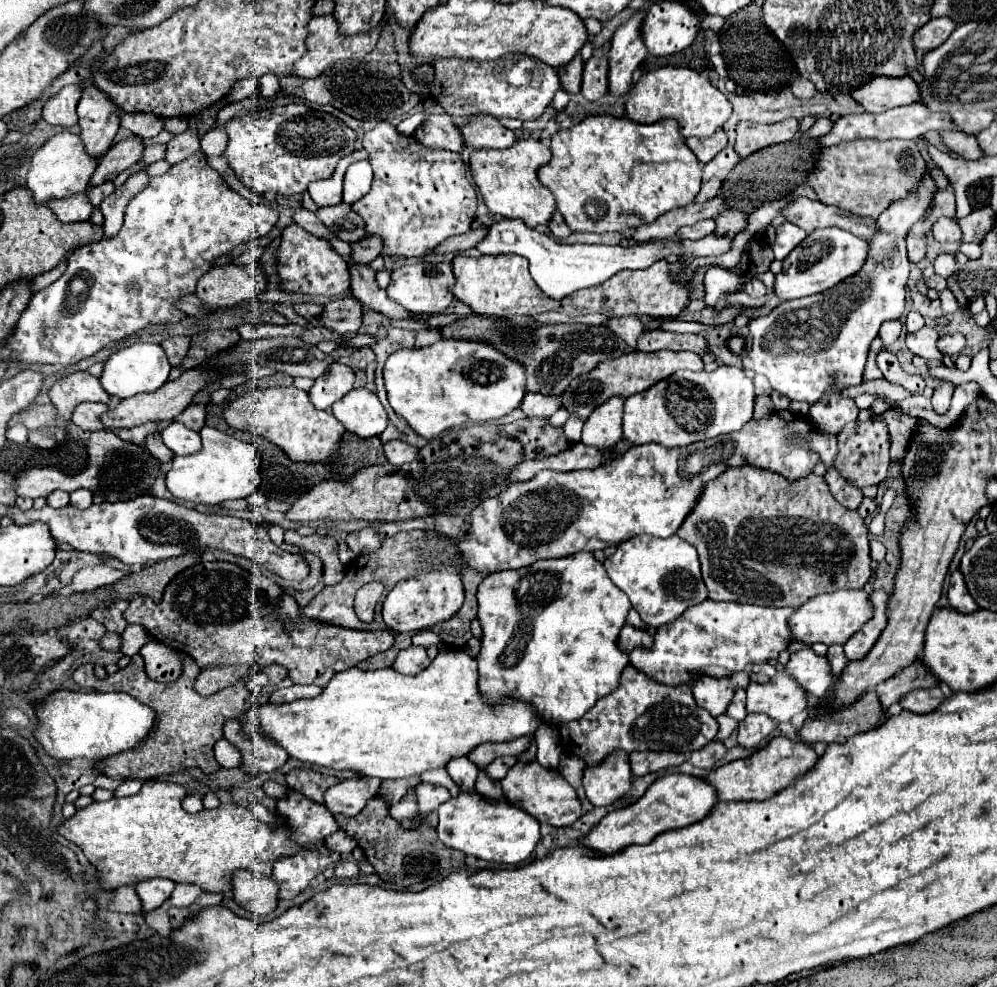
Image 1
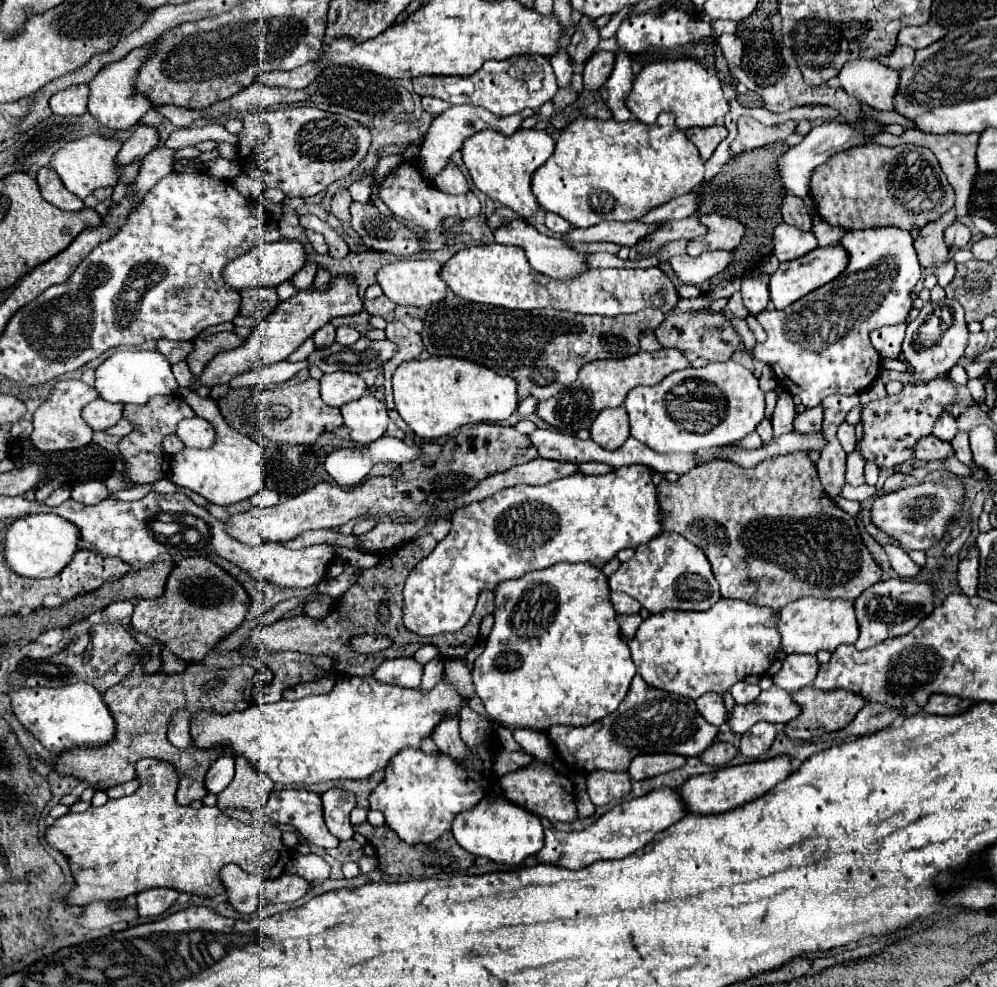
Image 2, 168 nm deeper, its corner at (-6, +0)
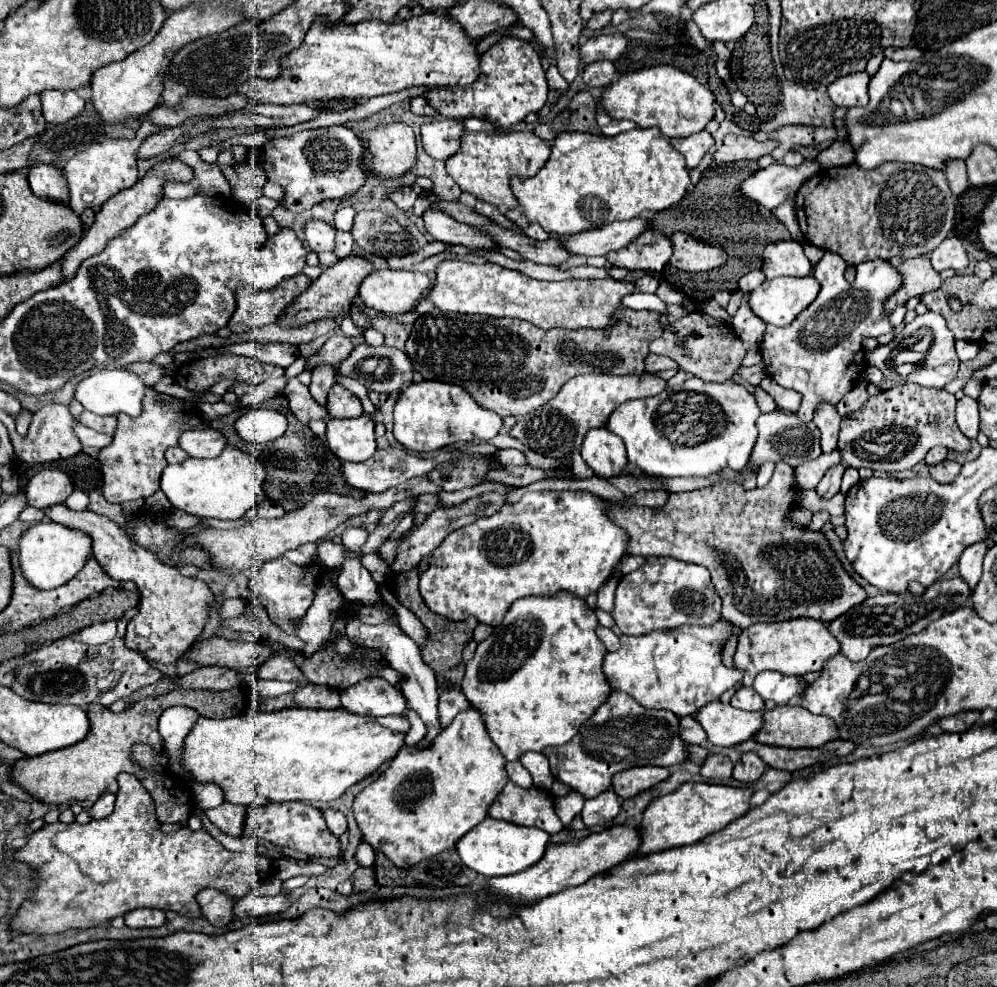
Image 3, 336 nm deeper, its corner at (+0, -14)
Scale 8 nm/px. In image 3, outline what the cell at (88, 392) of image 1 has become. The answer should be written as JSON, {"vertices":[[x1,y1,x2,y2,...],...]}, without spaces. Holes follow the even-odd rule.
{"vertices":[[47,402,43,404,43,408,39,408,33,414,33,420,29,424,29,432,25,438,21,438,19,434,13,438,13,448,15,448,15,456,27,464,43,464,43,462,53,462,53,460,63,460,63,458,71,458,75,454,81,452,81,444,79,438,75,436,73,430,75,418,69,412,69,406,63,404,55,404,55,402]]}

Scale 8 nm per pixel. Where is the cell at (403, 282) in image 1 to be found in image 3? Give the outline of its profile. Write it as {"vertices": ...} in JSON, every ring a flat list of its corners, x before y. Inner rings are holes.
{"vertices":[[375,270,359,288,359,298,367,308,385,314,413,312,423,292,431,288,427,274,409,270]]}

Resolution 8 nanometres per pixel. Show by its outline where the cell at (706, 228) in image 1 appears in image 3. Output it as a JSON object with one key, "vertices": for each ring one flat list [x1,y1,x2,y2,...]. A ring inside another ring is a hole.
{"vertices":[[647,230,637,240,633,240,627,248,609,252,605,258,613,266,627,268,631,272,635,270,661,272,671,258,671,238,657,230]]}

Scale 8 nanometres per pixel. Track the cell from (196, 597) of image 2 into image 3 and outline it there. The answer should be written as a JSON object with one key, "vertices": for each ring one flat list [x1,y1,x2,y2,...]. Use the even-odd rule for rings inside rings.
{"vertices":[[55,504,45,512,53,522,81,530,93,540,93,556,107,576,121,582,133,580,137,584,141,602,137,616,127,624,127,648,161,664,177,664,201,636,211,608,215,606,215,596,209,586,199,578,183,576,175,566,161,562,153,552,139,548,137,544,127,540,127,534,117,524,107,520,107,516,95,514,91,510,75,512,65,508,65,504]]}

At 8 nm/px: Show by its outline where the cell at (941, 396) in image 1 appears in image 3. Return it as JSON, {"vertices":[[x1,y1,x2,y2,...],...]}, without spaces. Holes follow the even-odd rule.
{"vertices":[[935,446,935,448,931,448,929,452,927,452,927,456,925,456,925,462,927,464,939,464,939,462,943,462,945,458,947,458,947,448,943,448,943,446]]}

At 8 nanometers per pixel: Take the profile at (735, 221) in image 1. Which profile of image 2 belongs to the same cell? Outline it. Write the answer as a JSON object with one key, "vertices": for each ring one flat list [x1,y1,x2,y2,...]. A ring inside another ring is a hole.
{"vertices":[[707,214,701,216,699,220,701,224,707,226,707,234,689,240,687,244,689,256,699,256,707,250,735,250,739,246,745,232,745,226,739,220,719,214]]}

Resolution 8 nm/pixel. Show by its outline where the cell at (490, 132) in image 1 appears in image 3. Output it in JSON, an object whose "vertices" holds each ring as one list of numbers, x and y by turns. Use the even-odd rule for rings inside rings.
{"vertices":[[437,120,421,126,421,142,425,152,435,160,447,160,461,148,463,120]]}

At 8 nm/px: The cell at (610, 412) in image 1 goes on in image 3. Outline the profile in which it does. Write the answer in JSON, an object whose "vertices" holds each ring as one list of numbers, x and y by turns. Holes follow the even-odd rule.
{"vertices":[[605,426,587,432,581,446,581,456,587,466,591,466,593,472,601,478,615,478,623,474,627,464,623,440,607,432]]}

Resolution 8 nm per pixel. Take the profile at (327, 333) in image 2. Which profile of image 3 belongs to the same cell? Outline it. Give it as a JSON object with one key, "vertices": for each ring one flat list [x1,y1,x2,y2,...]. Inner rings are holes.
{"vertices":[[319,364,319,366,315,366,315,368,311,370,311,374,313,374,313,382,311,382,309,390,311,390,313,398,315,398,321,406,325,406,327,392,329,392,329,388,335,384,335,368,331,368,329,364]]}

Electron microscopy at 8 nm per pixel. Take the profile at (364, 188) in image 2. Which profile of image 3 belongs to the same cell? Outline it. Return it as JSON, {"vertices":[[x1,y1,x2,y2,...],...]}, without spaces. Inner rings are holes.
{"vertices":[[343,206,341,210,337,210,335,212,335,228,349,232,353,226,353,216,355,216,355,210,351,206]]}

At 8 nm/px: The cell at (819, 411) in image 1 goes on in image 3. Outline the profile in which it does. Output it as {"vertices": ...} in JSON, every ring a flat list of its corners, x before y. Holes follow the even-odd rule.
{"vertices":[[841,462,835,464,833,468,829,468,829,470,825,472,823,480,821,480,819,486,817,486,819,496,831,498,833,494,837,494,837,492,839,492,839,486,841,486,841,476,843,476,843,472,845,472,845,464,841,464]]}

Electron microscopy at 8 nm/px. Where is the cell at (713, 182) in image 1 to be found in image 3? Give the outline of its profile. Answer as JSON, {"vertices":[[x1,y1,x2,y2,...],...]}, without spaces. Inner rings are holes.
{"vertices":[[633,218,625,222,615,222,605,228,595,228,581,232,577,236,559,236,563,246,573,254,583,256,605,256,613,250,625,248,635,236,641,236,649,228,647,218]]}

